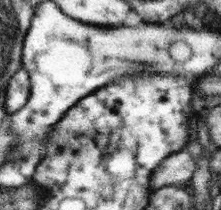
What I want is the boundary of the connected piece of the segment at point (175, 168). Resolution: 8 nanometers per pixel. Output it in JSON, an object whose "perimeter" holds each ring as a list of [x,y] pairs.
{"perimeter":[[[186,149],[172,153],[152,171],[152,190],[187,182],[192,178],[195,164],[196,162]]]}

